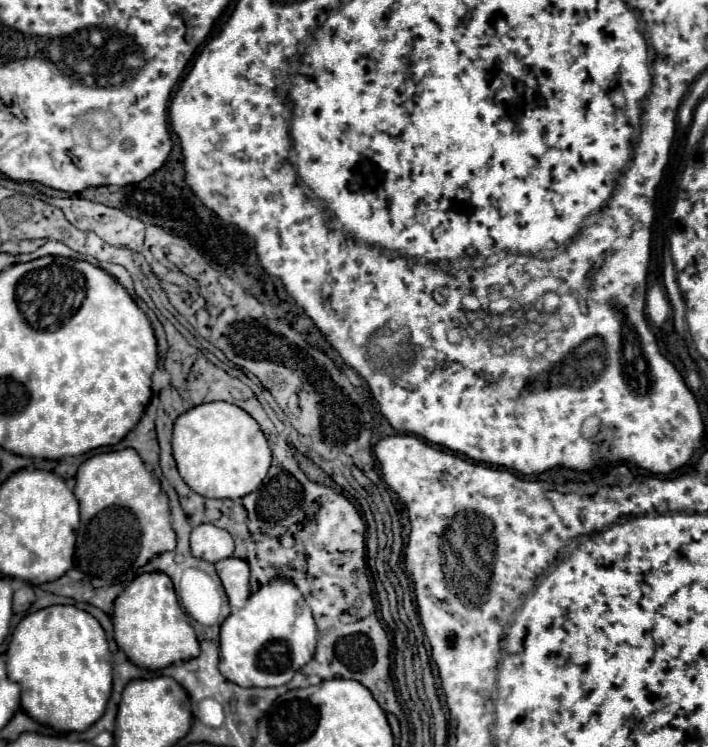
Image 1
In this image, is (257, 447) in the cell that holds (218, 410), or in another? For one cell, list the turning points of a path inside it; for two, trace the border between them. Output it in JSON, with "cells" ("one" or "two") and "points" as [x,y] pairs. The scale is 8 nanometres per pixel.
{"cells":"one","points":[[232,435]]}

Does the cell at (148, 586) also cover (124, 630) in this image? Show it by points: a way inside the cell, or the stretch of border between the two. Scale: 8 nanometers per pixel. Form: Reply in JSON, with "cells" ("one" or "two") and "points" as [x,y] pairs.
{"cells":"one","points":[[129,605]]}

